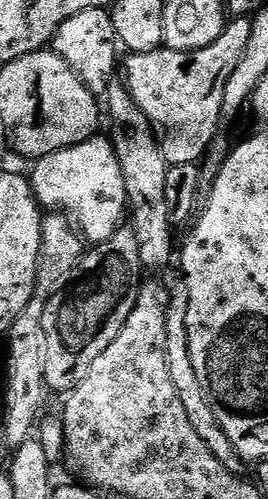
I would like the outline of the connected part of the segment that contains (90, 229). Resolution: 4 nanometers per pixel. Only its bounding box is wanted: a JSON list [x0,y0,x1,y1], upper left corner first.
[31,137,129,245]

